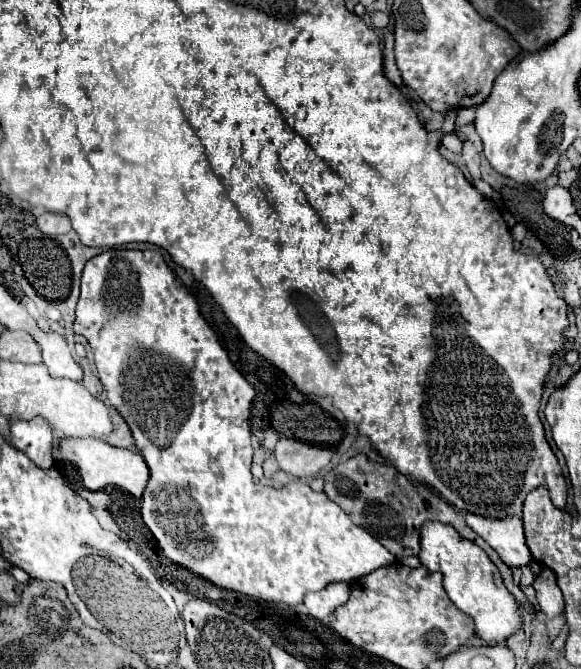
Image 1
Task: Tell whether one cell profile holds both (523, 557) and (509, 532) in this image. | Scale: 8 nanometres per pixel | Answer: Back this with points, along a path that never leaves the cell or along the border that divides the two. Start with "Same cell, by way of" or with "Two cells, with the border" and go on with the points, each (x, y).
Same cell, by way of (523, 555)

